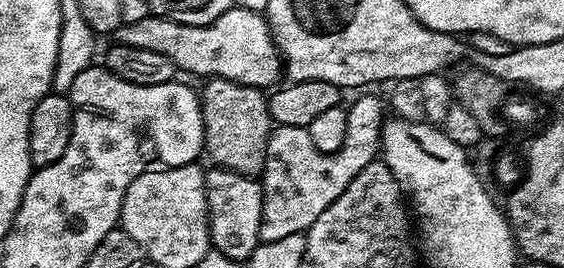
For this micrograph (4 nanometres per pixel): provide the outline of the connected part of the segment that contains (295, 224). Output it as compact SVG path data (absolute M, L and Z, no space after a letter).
M369 92L362 94L365 95L355 99L353 106L348 107L347 137L343 139L343 148L339 148L339 152L334 154L319 152L319 148L315 148L315 144L311 144L311 136L306 127L274 125L270 129L265 166L259 175L261 195L263 196L262 242L283 240L283 236L292 234L305 234L309 227L315 224L315 220L319 220L321 213L345 191L347 184L351 184L351 180L355 180L355 176L359 176L359 172L363 172L363 168L367 168L367 164L371 164L378 157L381 148L381 128L387 110L382 99L380 102L379 99L372 98Z

